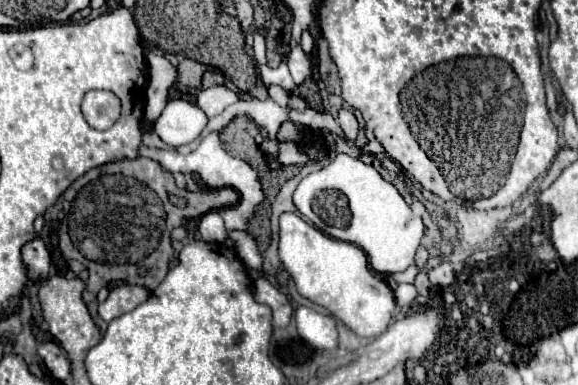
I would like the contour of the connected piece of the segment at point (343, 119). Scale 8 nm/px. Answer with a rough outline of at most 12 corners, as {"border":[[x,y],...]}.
{"border":[[347,109],[339,111],[341,125],[347,141],[355,141],[359,123]]}

